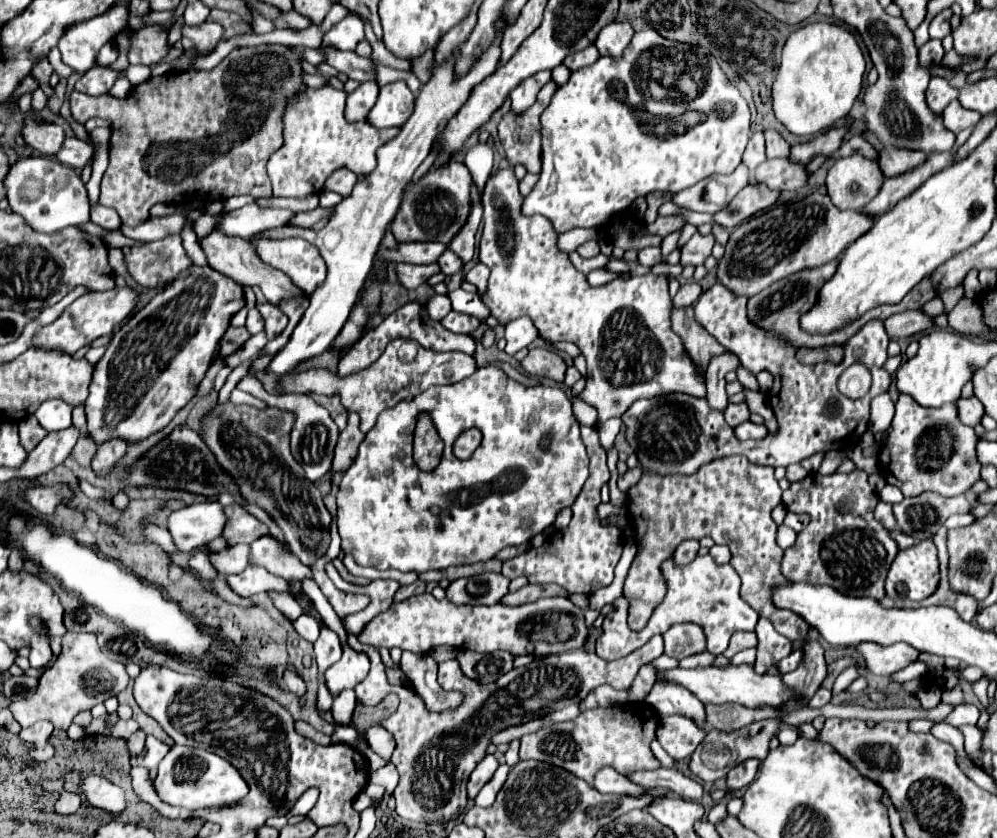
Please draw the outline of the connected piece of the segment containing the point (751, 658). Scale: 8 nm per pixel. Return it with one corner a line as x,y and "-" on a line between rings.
751,647
751,649
743,649
741,653
737,653
737,655
731,659
731,663
735,663
735,665
741,665
741,663
749,663
749,665
753,665
753,663
755,663
755,653
757,653
755,647

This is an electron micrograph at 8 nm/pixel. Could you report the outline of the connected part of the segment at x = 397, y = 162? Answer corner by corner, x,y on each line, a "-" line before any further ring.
501,35
481,55
479,63
475,63
475,67
471,67
471,71
467,75
463,75
463,79
457,79
457,81
453,79
453,59
449,59
445,65
439,65
435,69
433,77
421,87
421,93
415,99
415,111
407,119
407,123
401,127
401,133
395,139
391,139
391,143
385,143
379,149
377,169
371,175
367,175
365,181
359,181
355,185
355,191
337,205
335,215
329,219
329,223
321,231
315,233
313,229
277,227
277,229
267,229
267,231
261,231
261,233
249,237
249,239
303,237
321,251
321,257
327,263
327,279
311,295
311,303
307,307
305,315
301,317
301,321
295,327
287,345
275,353
267,371
271,371
275,375
295,373
301,363
305,363
305,361
321,355
325,349
329,349
333,339
339,335
339,331
343,329
343,325
351,313
351,307
359,299
365,279
373,267
373,259
381,245
381,239
389,231
389,225
399,211
403,189
411,181
415,169
429,155
431,145
433,145
435,137
439,135
439,131
467,101
471,89
497,69
499,41
501,41

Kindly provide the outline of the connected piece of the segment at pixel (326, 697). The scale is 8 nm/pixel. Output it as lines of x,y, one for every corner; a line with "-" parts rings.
321,675
319,677
319,699
317,699
317,707
319,707
319,711
327,713
327,711
331,711
331,705
333,705
333,695
327,691
323,675

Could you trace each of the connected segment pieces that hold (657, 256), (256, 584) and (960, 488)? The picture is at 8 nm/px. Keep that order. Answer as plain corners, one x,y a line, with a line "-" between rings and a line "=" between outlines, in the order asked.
645,247
645,249
641,249
639,251
639,257
637,257
637,263
641,265
641,267
651,267
651,265
655,265
655,263
659,263
661,261
661,247
=
247,567
243,573
229,575
229,587
241,595
241,597
251,597
259,591
289,591
287,581
271,575
265,567
=
901,393
895,407
897,407
897,411
895,411
891,429
887,433
887,441
879,451
879,467
883,469
883,461
885,461
885,469
887,469
889,477
899,481
899,483
891,483
891,485
897,485
905,497
915,497
915,495
921,495
923,491
935,491
945,497
955,497
955,495
967,493
971,489
971,485
979,479
979,471
981,471
981,463
977,461
977,455
975,455
975,445
977,445
979,437
975,435
973,427
967,427
959,421
957,405
947,403
937,409
927,409
927,407
921,407
919,403
915,403
915,399
911,395

